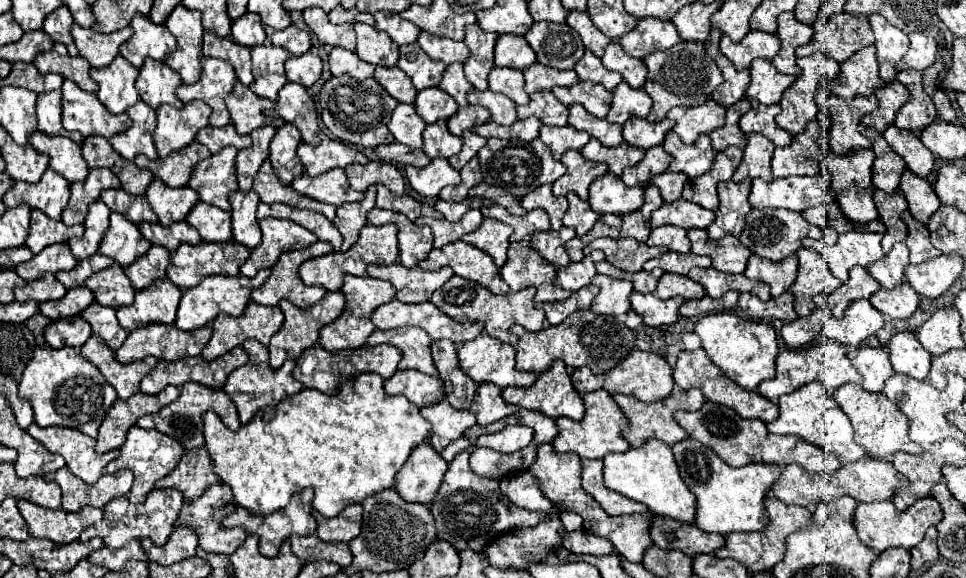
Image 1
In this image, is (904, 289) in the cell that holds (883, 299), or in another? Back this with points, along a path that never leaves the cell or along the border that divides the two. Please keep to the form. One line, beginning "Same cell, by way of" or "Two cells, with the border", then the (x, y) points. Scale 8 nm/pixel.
Same cell, by way of (896, 296)

